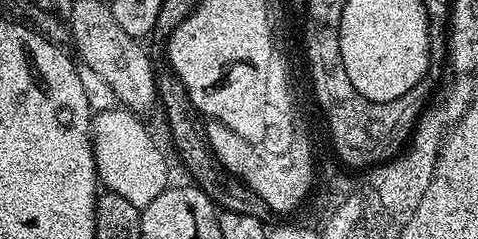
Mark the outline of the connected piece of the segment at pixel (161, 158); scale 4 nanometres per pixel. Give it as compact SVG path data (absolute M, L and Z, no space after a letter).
M113 107L110 110L98 110L91 118L91 137L93 140L93 159L98 175L103 176L112 193L123 196L139 208L144 208L163 191L169 189L169 166L165 163L165 154L157 147L153 134L136 118L132 109Z

